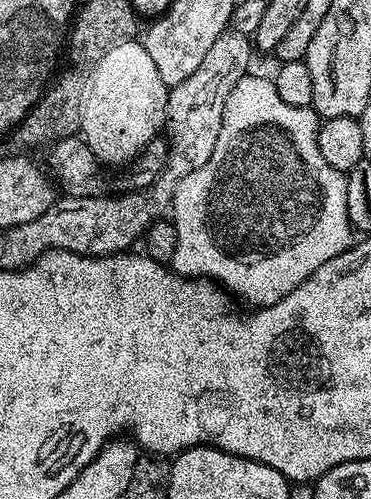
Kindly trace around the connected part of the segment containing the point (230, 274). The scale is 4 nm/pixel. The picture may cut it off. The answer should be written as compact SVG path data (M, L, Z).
M246 75L241 77L239 83L235 83L235 87L231 87L231 95L227 95L225 100L223 121L219 127L219 139L215 142L215 151L211 151L211 159L207 159L207 163L203 163L203 167L191 171L191 175L187 175L179 183L179 187L175 187L171 206L171 220L177 236L171 258L173 272L178 273L181 277L212 279L228 290L234 298L242 297L249 307L264 307L279 303L279 299L283 299L283 295L295 291L295 287L299 287L299 283L303 283L303 279L307 279L315 270L323 267L323 263L327 263L327 259L335 259L335 255L339 255L343 250L349 248L354 240L355 230L347 215L345 173L331 167L327 163L327 159L323 159L317 142L318 128L319 118L316 112L312 108L292 105L284 101L279 95L279 91L275 91L273 82L268 76Z

